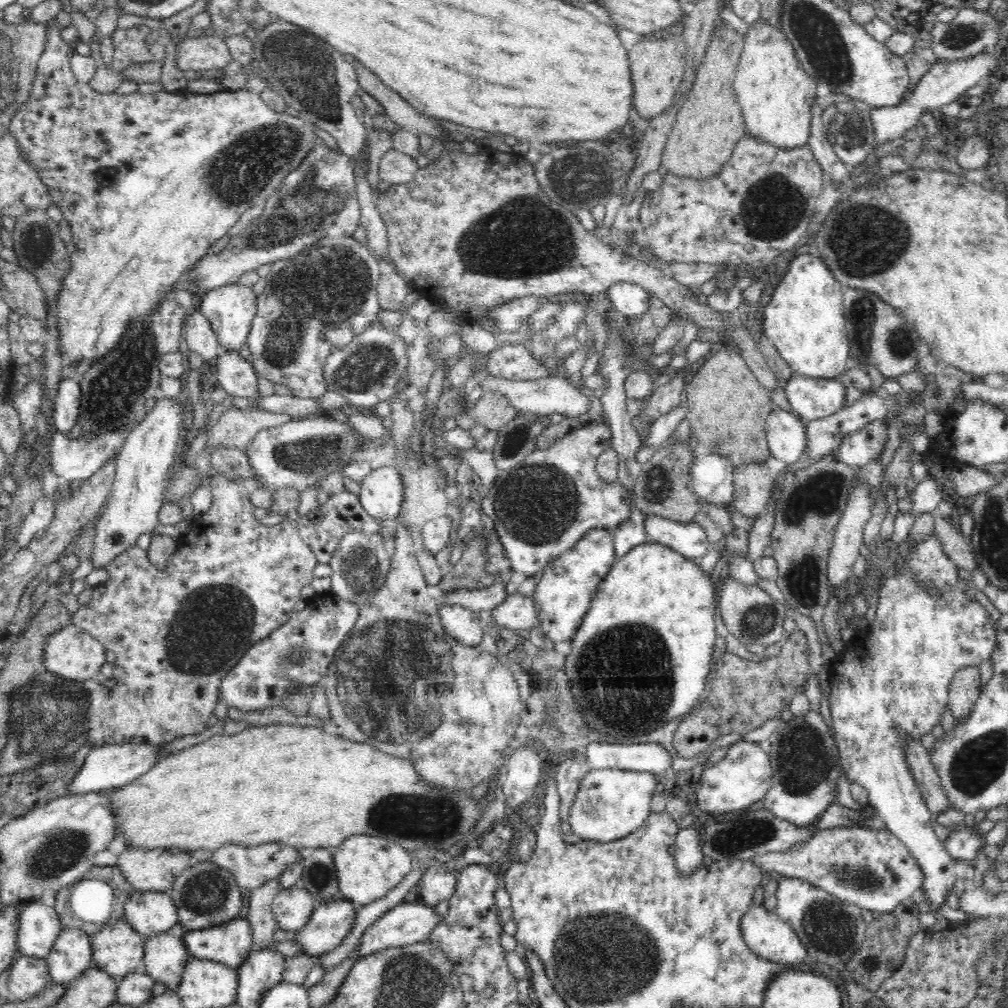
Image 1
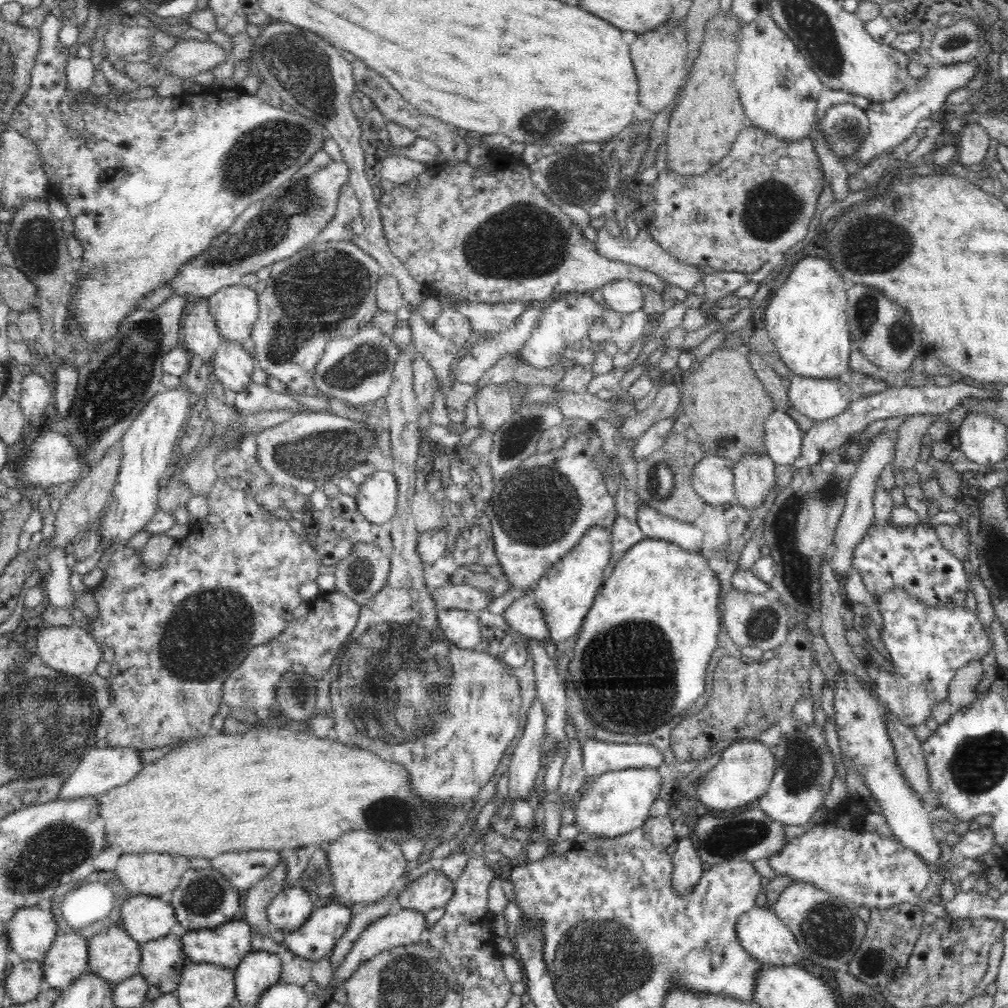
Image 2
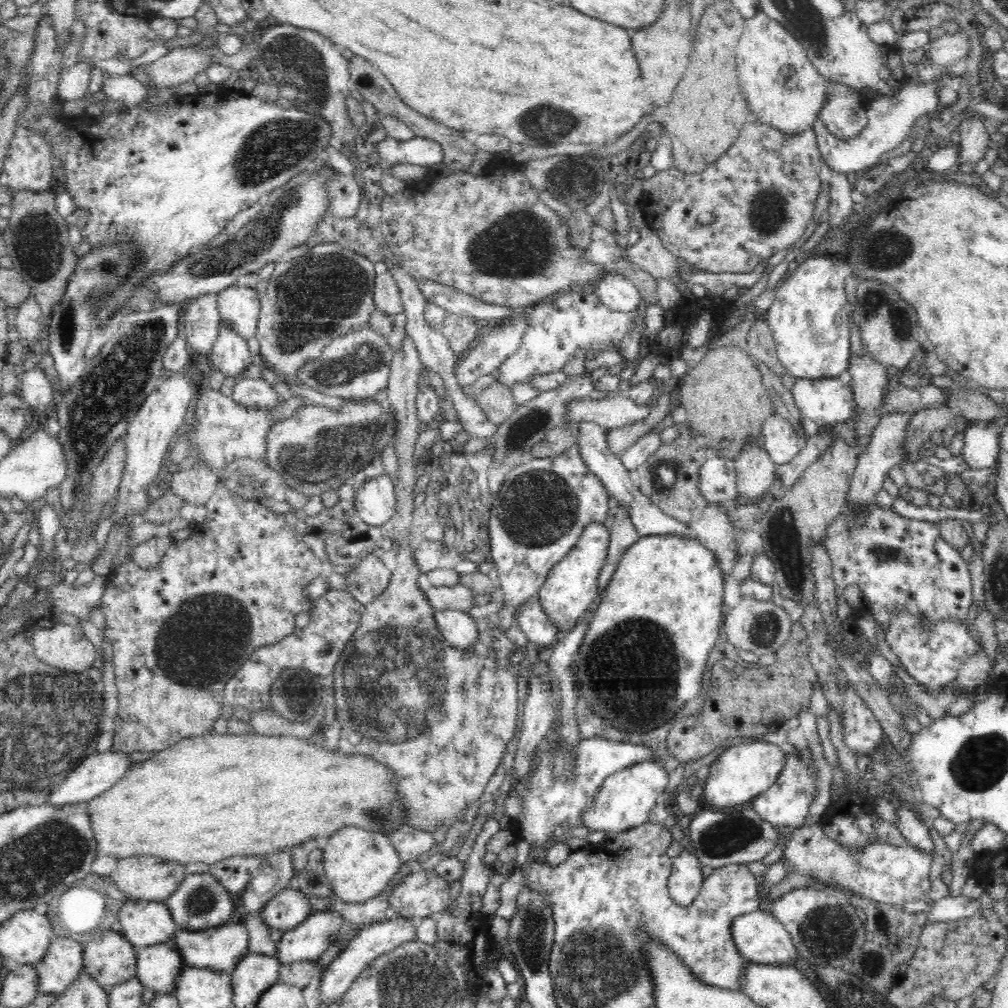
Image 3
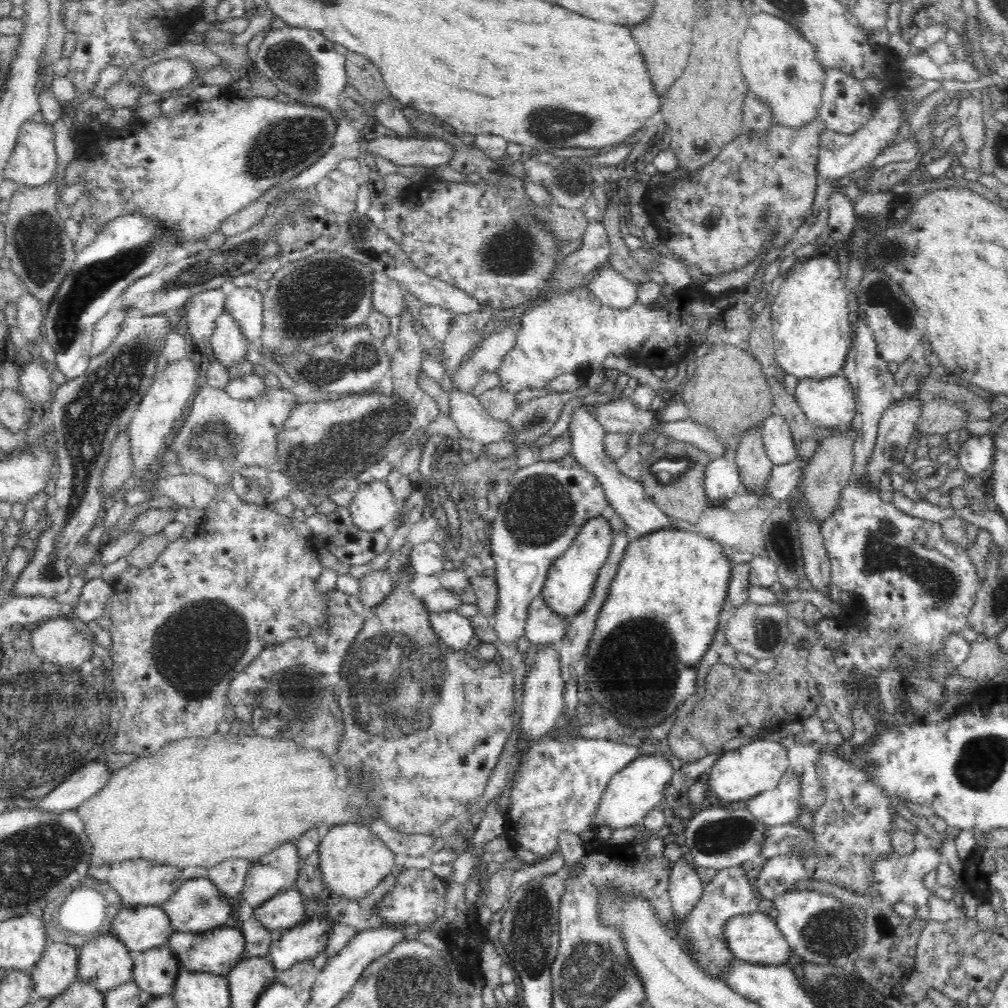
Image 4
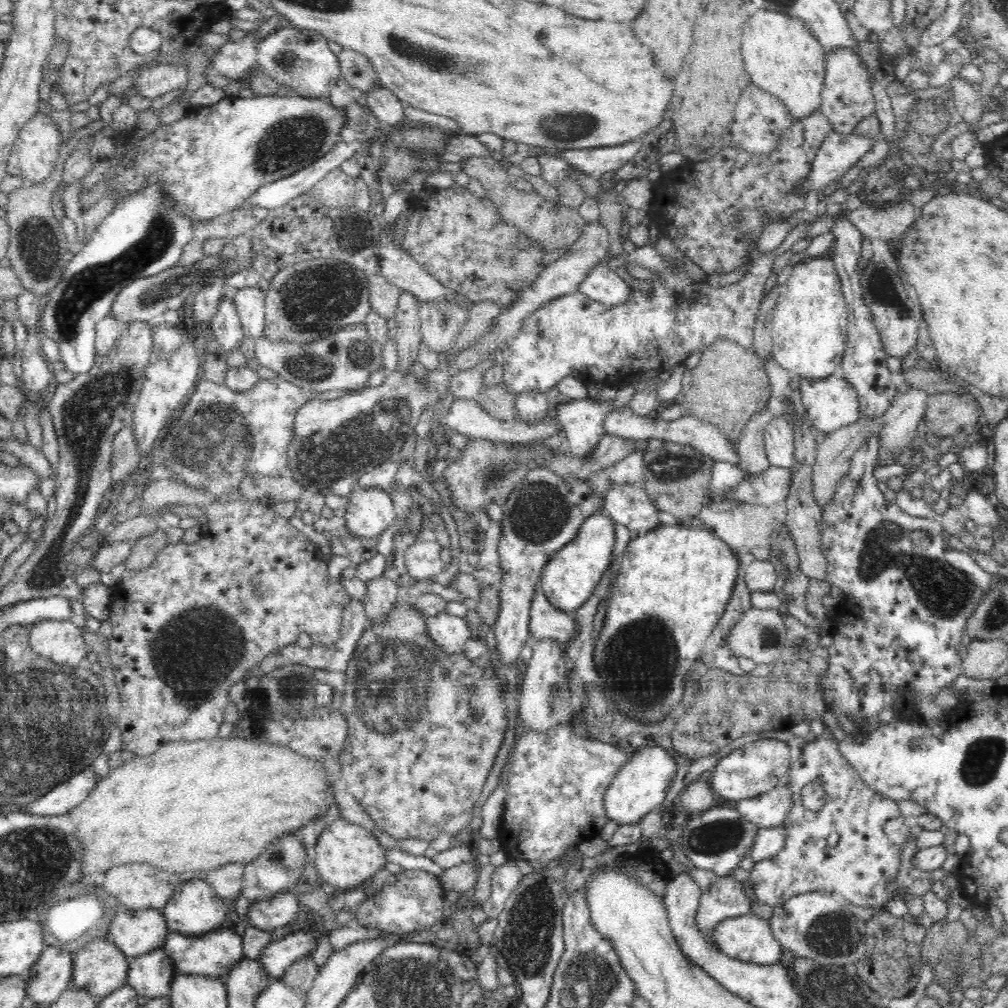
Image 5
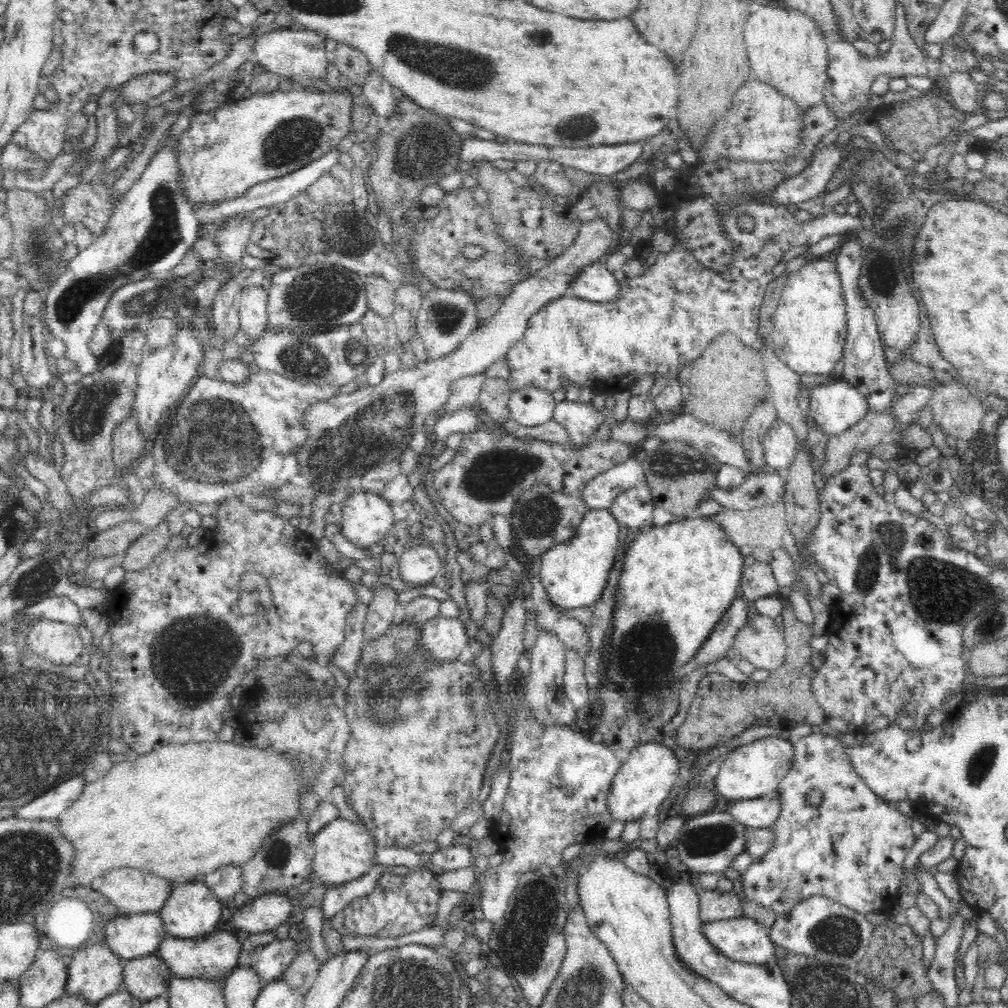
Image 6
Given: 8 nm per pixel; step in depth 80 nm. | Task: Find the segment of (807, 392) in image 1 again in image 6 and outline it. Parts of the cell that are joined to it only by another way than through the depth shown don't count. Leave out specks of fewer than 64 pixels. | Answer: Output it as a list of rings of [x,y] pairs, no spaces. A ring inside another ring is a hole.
[[[844,380],[814,387],[809,397],[809,418],[829,436],[852,428],[869,411],[866,396]]]

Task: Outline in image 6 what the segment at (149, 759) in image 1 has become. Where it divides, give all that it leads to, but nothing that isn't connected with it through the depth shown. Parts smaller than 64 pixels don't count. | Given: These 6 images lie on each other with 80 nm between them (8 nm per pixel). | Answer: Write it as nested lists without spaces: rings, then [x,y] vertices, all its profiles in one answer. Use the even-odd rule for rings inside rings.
[[[75,776],[48,792],[37,796],[25,806],[16,809],[13,817],[26,820],[52,820],[60,817],[60,814],[69,806],[72,806],[85,787],[84,777]]]

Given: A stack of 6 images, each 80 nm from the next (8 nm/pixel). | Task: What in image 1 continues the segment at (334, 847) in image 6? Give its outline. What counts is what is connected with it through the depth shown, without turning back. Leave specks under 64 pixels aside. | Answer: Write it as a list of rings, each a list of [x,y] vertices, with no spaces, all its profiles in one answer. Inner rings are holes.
[[[349,836],[332,853],[341,896],[356,905],[386,896],[413,869],[412,856],[402,845],[379,836]]]

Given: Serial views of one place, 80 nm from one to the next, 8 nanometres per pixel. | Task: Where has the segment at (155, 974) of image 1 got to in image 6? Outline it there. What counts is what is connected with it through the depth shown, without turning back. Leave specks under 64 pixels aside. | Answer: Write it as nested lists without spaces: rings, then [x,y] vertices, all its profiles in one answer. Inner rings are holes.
[[[148,955],[129,960],[124,965],[123,986],[142,1003],[166,996],[171,974],[158,955]]]

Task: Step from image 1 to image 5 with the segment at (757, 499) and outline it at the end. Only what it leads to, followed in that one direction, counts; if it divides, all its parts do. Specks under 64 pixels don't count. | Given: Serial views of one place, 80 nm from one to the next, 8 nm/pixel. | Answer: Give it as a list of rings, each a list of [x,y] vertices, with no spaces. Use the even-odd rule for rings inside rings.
[[[768,407],[754,413],[736,437],[736,449],[739,452],[738,466],[746,477],[758,476],[771,466],[765,453],[763,438],[766,424],[773,418],[774,414]]]

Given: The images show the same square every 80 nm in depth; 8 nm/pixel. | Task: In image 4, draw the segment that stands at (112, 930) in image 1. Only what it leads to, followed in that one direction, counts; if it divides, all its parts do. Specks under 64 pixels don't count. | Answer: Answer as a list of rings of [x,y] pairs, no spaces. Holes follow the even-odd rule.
[[[100,936],[80,948],[77,980],[92,983],[105,994],[133,980],[133,957],[119,938]]]

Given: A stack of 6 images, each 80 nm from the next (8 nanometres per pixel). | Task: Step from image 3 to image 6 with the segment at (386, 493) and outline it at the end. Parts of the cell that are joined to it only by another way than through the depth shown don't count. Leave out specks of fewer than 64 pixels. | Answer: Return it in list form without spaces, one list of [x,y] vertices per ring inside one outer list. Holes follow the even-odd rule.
[[[361,490],[341,499],[342,534],[357,546],[370,548],[384,542],[395,523],[390,504],[381,495]]]

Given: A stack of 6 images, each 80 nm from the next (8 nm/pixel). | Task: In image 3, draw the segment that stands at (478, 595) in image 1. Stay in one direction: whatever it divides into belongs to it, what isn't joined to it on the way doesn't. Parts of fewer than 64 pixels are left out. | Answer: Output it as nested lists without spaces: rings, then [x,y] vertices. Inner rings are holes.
[[[459,583],[458,586],[432,586],[427,593],[430,606],[435,611],[468,611],[474,605],[474,593],[471,588]]]

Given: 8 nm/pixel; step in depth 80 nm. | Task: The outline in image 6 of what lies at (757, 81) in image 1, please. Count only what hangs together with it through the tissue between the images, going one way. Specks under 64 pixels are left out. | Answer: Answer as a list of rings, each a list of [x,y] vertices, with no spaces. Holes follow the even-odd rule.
[[[762,6],[750,14],[744,26],[748,60],[758,81],[768,83],[796,101],[806,112],[824,100],[826,83],[831,80],[828,70],[828,40],[812,17],[786,7]]]

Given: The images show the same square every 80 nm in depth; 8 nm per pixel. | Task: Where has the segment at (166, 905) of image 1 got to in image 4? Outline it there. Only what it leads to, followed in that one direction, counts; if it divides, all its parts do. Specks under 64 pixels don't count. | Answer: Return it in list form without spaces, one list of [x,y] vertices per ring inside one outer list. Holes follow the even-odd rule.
[[[154,905],[122,908],[108,926],[114,927],[114,936],[134,955],[166,945],[175,932],[166,912]]]

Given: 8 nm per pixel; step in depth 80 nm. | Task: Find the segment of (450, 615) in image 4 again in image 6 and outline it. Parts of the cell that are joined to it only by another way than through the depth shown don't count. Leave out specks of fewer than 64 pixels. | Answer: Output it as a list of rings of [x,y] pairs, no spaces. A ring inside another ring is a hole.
[[[440,614],[422,625],[419,637],[419,647],[436,663],[457,659],[470,638],[466,624],[460,619]]]

